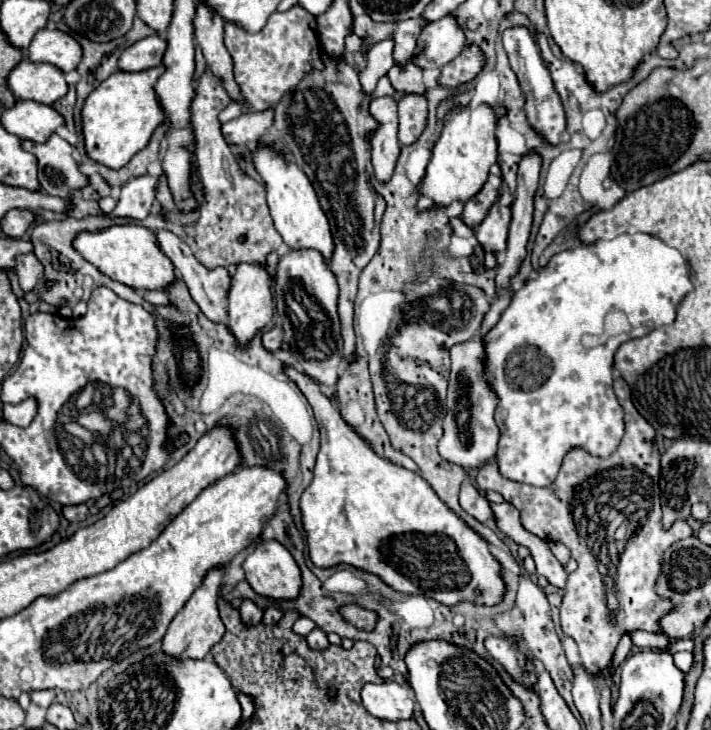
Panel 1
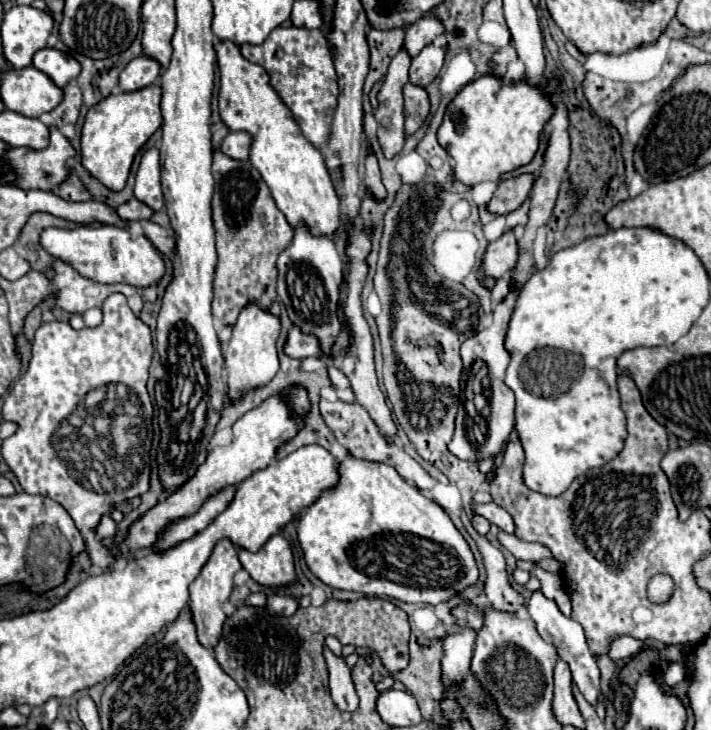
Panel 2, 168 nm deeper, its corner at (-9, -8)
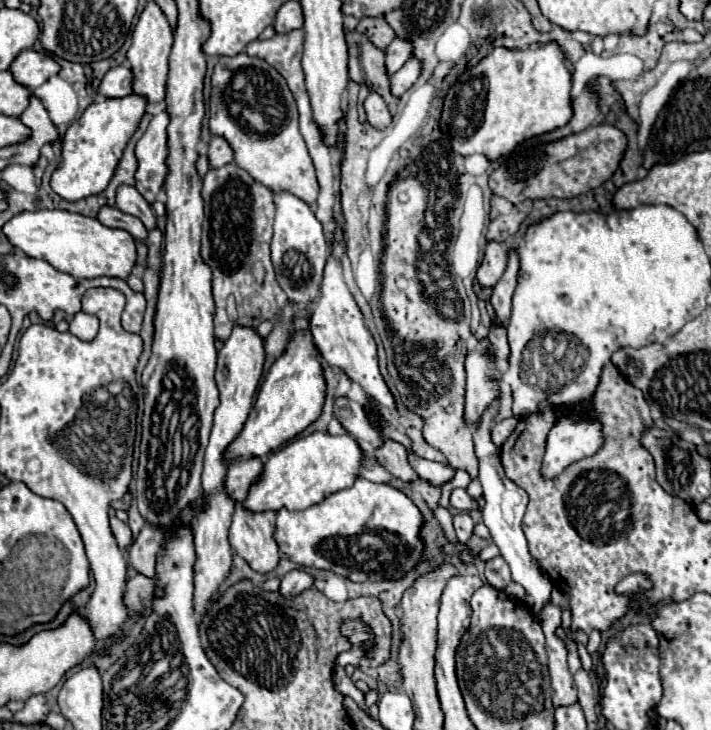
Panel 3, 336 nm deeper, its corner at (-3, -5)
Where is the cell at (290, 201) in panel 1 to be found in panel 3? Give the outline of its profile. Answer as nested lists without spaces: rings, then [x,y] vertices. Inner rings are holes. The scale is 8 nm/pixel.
[[[238,53],[234,57],[220,57],[212,73],[212,93],[210,93],[210,133],[224,137],[234,149],[234,161],[248,171],[258,183],[272,189],[286,189],[296,197],[302,197],[306,205],[316,205],[320,185],[316,179],[316,169],[312,157],[306,149],[306,141],[298,131],[298,111],[286,79],[270,67],[266,61]]]

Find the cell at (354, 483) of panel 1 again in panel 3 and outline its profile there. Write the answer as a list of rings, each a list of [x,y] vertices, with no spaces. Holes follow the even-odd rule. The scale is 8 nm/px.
[[[358,475],[348,491],[338,491],[314,507],[304,511],[280,509],[274,537],[280,551],[290,553],[296,565],[328,569],[352,583],[366,583],[402,579],[414,571],[424,561],[426,551],[426,543],[420,537],[422,527],[424,517],[406,493]]]

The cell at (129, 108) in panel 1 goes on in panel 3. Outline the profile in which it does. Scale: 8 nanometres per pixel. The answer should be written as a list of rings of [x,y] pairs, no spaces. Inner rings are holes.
[[[126,95],[120,99],[104,99],[92,103],[84,109],[82,117],[76,119],[62,141],[62,163],[52,175],[52,189],[66,201],[78,201],[90,195],[102,193],[110,179],[114,177],[118,163],[122,159],[122,151],[134,131],[138,129],[144,113],[146,113],[146,97],[142,95]]]

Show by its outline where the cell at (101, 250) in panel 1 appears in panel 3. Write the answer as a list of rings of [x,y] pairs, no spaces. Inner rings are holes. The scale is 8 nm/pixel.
[[[60,209],[24,211],[4,225],[8,241],[30,257],[44,259],[62,273],[78,279],[94,277],[118,277],[126,279],[136,265],[136,241],[124,229],[112,229],[98,219],[90,219],[78,213]]]

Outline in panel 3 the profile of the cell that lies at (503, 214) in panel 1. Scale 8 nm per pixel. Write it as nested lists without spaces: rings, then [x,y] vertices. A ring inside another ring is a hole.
[[[488,241],[484,261],[478,267],[478,275],[476,275],[480,285],[494,287],[498,283],[498,279],[502,277],[504,269],[506,269],[506,261],[508,261],[506,247],[502,243],[498,243],[498,241]]]

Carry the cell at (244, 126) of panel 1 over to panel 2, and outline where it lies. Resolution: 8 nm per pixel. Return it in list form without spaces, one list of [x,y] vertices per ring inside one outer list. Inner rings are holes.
[[[230,132],[222,142],[222,152],[234,160],[248,160],[248,136],[244,132]]]

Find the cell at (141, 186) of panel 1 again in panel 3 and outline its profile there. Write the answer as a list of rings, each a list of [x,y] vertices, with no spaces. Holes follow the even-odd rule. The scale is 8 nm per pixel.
[[[162,111],[160,115],[152,117],[146,133],[136,143],[136,189],[142,193],[142,197],[152,203],[162,189],[164,175],[166,175],[166,125],[168,115]]]

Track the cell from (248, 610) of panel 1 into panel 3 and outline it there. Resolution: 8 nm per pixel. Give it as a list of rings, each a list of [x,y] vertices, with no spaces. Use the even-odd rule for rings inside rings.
[[[294,569],[290,573],[286,573],[280,581],[280,589],[278,593],[282,597],[298,597],[298,593],[306,591],[312,587],[312,577],[306,575],[306,571],[300,571],[300,569]]]

